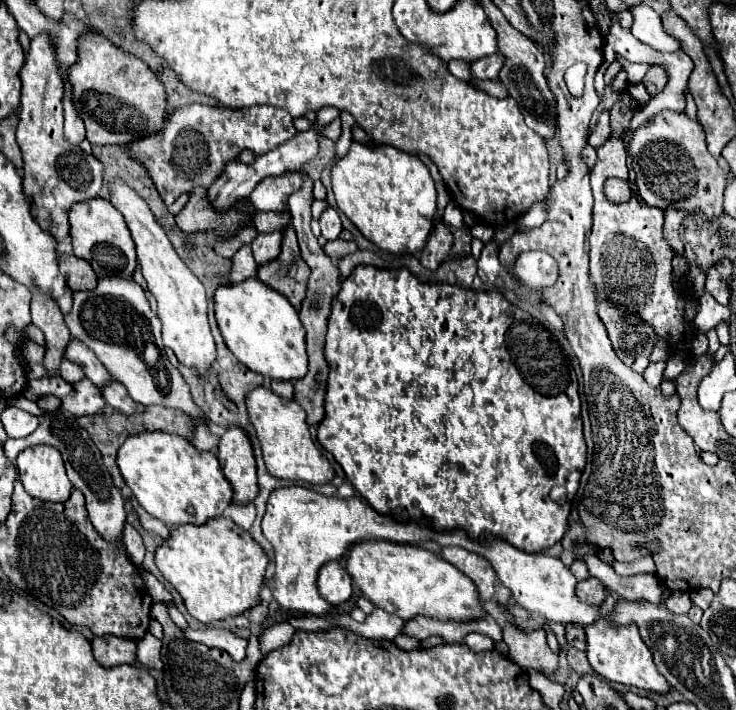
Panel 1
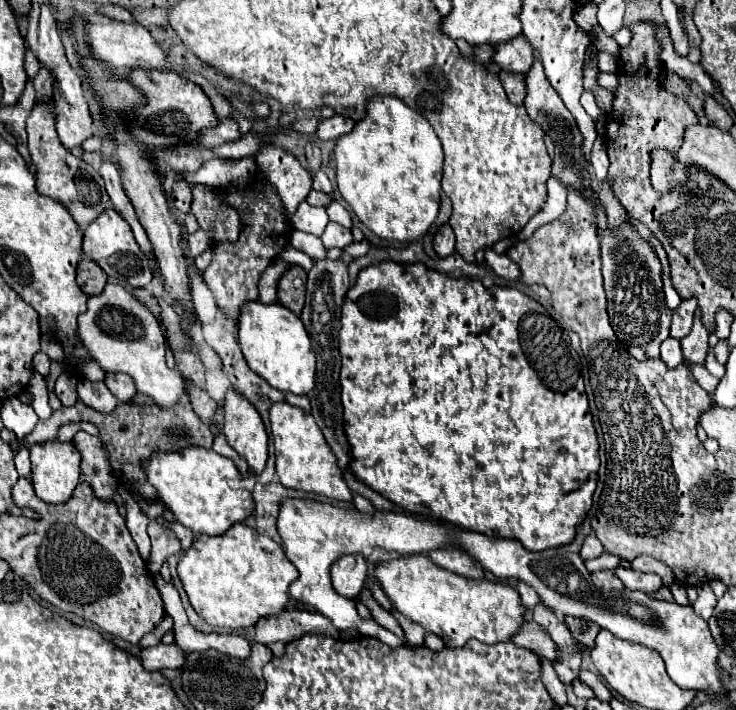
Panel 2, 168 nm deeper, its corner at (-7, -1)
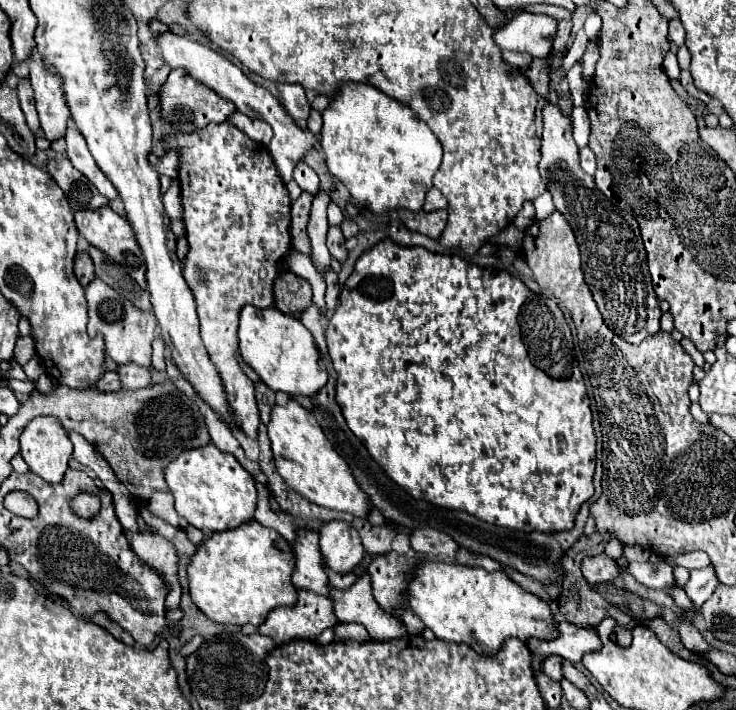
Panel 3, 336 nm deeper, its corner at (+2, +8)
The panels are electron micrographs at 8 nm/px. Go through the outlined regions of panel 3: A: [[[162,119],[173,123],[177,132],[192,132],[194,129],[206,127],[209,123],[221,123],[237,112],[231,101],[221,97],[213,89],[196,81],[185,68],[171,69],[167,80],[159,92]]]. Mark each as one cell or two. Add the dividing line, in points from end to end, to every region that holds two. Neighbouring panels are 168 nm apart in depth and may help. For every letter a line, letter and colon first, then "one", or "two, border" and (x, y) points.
A: one

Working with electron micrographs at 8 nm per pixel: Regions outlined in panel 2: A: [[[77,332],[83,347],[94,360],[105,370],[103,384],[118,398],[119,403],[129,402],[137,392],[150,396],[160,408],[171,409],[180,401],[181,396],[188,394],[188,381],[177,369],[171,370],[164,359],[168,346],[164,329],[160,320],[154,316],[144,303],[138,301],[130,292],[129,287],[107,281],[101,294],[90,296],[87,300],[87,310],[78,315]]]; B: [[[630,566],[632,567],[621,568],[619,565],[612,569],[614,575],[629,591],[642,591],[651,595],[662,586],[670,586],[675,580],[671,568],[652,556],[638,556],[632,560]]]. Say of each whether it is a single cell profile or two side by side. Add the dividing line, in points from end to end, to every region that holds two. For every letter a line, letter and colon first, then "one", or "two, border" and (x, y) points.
A: two, border (105, 372), (116, 371), (127, 374), (133, 380), (137, 391)
B: two, border (631, 568), (638, 571), (655, 573), (663, 585)

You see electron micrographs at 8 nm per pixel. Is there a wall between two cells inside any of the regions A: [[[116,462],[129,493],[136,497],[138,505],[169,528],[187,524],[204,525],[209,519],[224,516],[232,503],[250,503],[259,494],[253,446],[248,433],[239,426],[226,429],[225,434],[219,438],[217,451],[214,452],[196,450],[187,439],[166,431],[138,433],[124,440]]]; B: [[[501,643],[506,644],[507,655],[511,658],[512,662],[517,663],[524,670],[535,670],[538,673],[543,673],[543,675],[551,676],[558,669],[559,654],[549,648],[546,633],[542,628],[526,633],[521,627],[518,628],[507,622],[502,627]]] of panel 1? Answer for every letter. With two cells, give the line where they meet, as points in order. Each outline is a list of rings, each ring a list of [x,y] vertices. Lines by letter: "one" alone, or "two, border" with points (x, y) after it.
A: two, border (217, 451), (219, 466), (231, 486), (232, 502)
B: one

